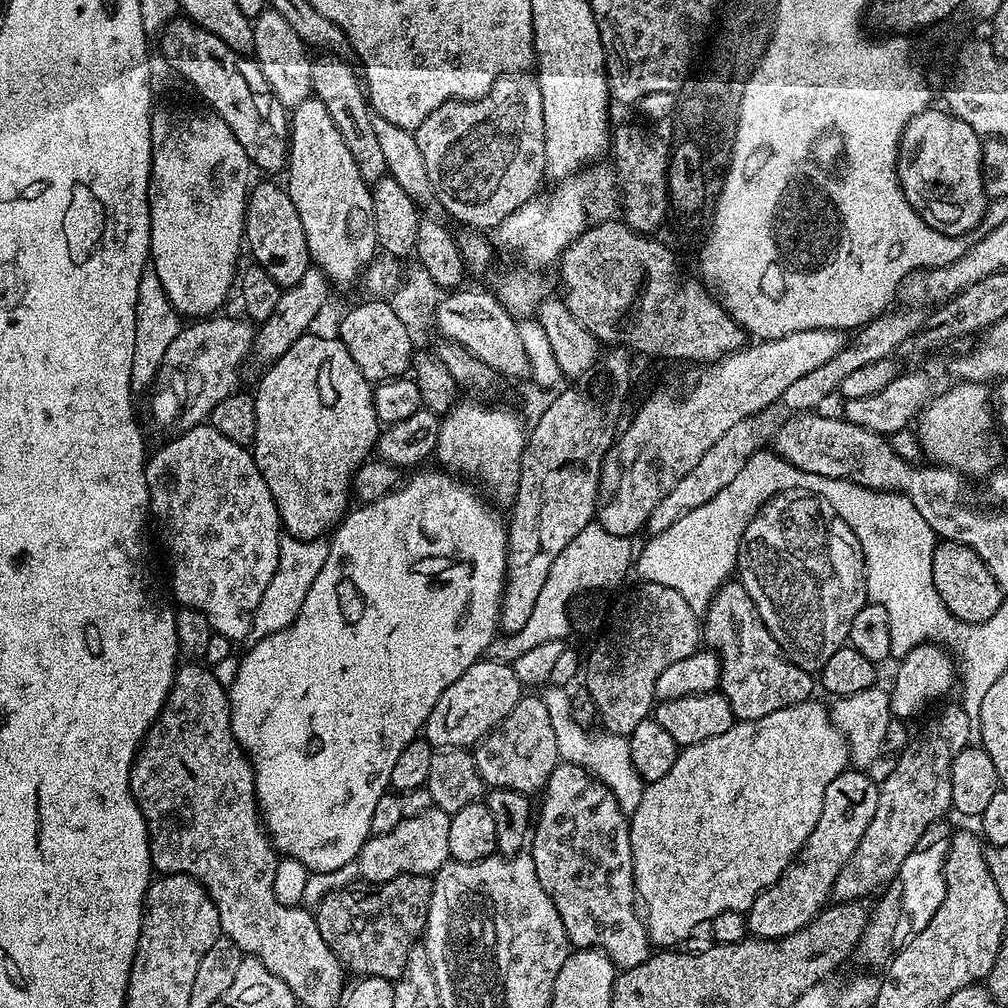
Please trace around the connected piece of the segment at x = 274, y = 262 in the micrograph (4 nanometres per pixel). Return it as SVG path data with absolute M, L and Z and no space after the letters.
M264 178L261 184L253 183L248 194L248 210L244 221L246 248L247 251L248 248L252 251L251 259L260 264L262 270L266 270L266 274L270 274L270 278L274 278L274 282L278 282L282 290L287 290L301 281L302 274L306 274L310 266L310 257L306 246L306 234L302 230L302 218L298 218L298 210L294 210L294 202L290 202L287 191L281 185L279 188L268 180L271 179Z

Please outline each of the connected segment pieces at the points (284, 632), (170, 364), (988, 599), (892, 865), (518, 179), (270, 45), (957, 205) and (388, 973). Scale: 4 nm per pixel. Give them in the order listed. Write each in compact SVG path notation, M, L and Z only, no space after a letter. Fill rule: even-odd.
M416 470L416 471L413 471L413 472L412 472L412 473L414 473L414 474L413 474L413 476L412 476L412 477L410 477L410 478L409 478L409 480L408 480L408 477L407 477L407 479L405 479L405 480L404 480L404 481L403 481L403 483L401 483L401 484L400 484L400 485L399 485L399 486L397 486L397 487L395 487L395 488L393 488L393 489L392 489L392 492L391 492L391 493L390 493L390 494L386 494L386 495L385 495L385 496L383 496L383 497L382 497L382 498L378 498L378 499L377 499L377 500L375 500L375 501L374 501L374 502L370 502L370 503L369 503L369 504L360 504L360 505L359 505L359 506L356 506L356 507L353 507L353 508L352 508L352 509L351 509L351 511L349 511L349 512L348 512L348 513L347 513L347 515L345 515L345 517L344 517L344 519L343 519L343 520L341 520L341 521L340 521L340 523L339 523L339 524L337 524L337 525L336 525L336 527L335 527L335 529L334 529L334 531L333 531L333 532L332 532L332 533L331 533L331 536L330 536L330 539L329 539L329 540L328 540L328 541L327 541L327 546L328 546L328 557L327 557L327 558L326 558L326 562L325 562L325 563L324 563L324 565L323 565L323 566L322 566L322 570L318 570L318 578L314 578L314 586L310 586L310 594L306 594L306 602L302 602L302 610L298 610L298 618L294 618L294 622L293 622L293 623L292 623L292 624L291 624L291 625L290 625L290 626L286 626L286 627L285 627L285 628L283 628L283 629L282 629L282 630L278 630L278 631L277 631L277 632L275 632L275 633L274 633L274 634L270 634L270 635L269 635L269 636L261 636L261 637L259 637L259 639L257 639L257 640L256 640L256 641L255 641L255 643L256 643L256 645L254 645L254 646L253 646L253 648L252 648L252 649L250 649L250 650L249 650L249 652L248 652L248 653L246 653L246 654L245 654L245 656L244 656L244 657L242 657L242 658L241 658L241 660L240 660L240 665L238 665L238 666L237 666L237 668L236 668L236 677L234 677L234 678L233 678L233 680L232 680L232 684L231 684L231 683L230 683L230 687L229 687L229 688L228 688L228 705L229 705L229 706L230 706L230 722L231 722L231 723L232 723L232 733L233 733L233 734L234 734L234 738L235 738L235 739L236 739L236 741L238 741L238 743L240 743L240 749L241 749L241 750L242 750L242 751L243 751L243 752L244 752L244 753L245 753L245 754L247 754L247 756L248 756L248 760L249 760L249 761L250 761L250 763L251 763L251 764L252 764L252 769L253 769L253 770L254 770L254 786L255 786L255 787L256 787L256 802L257 802L257 804L259 804L259 805L260 805L260 814L261 814L261 817L262 817L262 823L263 823L263 825L264 825L264 827L265 827L265 829L266 829L266 831L267 831L267 834L268 834L268 839L269 839L269 840L271 840L271 841L272 841L272 846L273 846L273 848L275 848L275 849L276 849L276 851L277 851L277 853L279 853L279 855L280 855L280 856L281 856L281 857L285 857L285 856L289 856L289 857L290 857L290 858L294 858L294 859L295 859L295 860L297 860L297 861L298 861L298 862L302 862L302 866L306 866L306 867L307 867L307 868L308 868L308 871L309 871L309 873L313 873L313 872L333 872L333 871L334 871L334 870L338 870L338 869L339 869L339 868L346 868L346 867L349 867L349 865L351 865L351 864L352 864L352 863L353 863L353 861L355 861L355 859L356 859L356 857L357 857L357 856L359 856L359 855L360 855L360 851L361 851L361 850L362 850L362 846L363 846L363 845L364 845L364 843L365 843L365 842L366 842L366 841L368 841L368 837L369 837L369 836L371 836L371 835L373 835L373 833L372 833L372 830L371 830L371 819L372 819L372 817L373 817L373 811L374 811L374 806L375 806L375 805L377 805L377 803L378 803L378 798L382 798L382 796L383 796L383 795L384 795L384 794L385 794L385 793L387 793L387 792L388 792L388 791L389 791L389 788L390 788L390 782L391 782L391 774L392 774L392 773L393 773L393 769L394 769L394 764L395 764L395 763L396 763L396 761L397 761L397 759L398 759L398 756L399 756L399 754L400 754L400 753L402 753L402 750L405 750L405 748L406 748L406 746L407 746L407 744L408 744L408 743L410 743L410 742L411 742L411 741L412 741L412 740L415 740L415 739L417 739L417 737L419 737L419 736L420 736L420 735L421 735L421 732L422 732L422 729L423 729L423 726L424 726L424 724L425 724L425 722L427 722L427 721L428 721L428 719L429 719L429 718L430 718L430 710L434 710L434 702L438 702L438 698L442 698L442 690L446 690L446 686L450 686L450 682L458 682L458 678L462 678L462 674L466 674L466 670L470 670L470 666L474 666L474 665L475 665L475 664L476 664L476 662L477 662L477 660L479 660L479 659L481 659L481 657L483 657L483 656L484 656L484 655L485 655L485 652L486 652L486 650L487 650L487 647L488 647L488 646L490 646L490 644L491 644L491 642L492 642L492 640L493 640L493 639L495 639L495 638L496 638L496 637L497 637L497 636L498 636L498 629L499 629L499 626L500 626L500 603L501 603L501 602L502 602L502 598L503 598L503 597L504 597L504 571L506 571L506 562L507 562L507 561L508 561L508 530L507 530L507 527L506 527L506 520L505 520L505 517L503 517L503 518L502 518L502 517L500 517L500 516L499 516L499 514L498 514L498 513L496 513L496 512L495 512L495 510L496 510L496 511L497 511L497 509L496 509L496 508L495 508L495 507L493 507L493 505L492 505L492 504L491 504L491 503L489 503L489 501L488 501L488 500L487 500L487 499L485 499L485 497L484 497L484 496L483 496L483 495L481 495L481 497L480 497L480 496L479 496L479 494L478 494L478 493L476 493L476 492L475 492L475 490L474 490L474 489L472 489L472 488L475 488L475 487L473 487L473 485L472 485L472 484L471 484L471 483L468 483L468 482L465 482L465 481L464 481L464 480L463 480L463 479L460 479L460 478L457 478L457 477L456 477L456 476L455 476L455 475L453 475L453 473L451 473L451 472L449 472L449 471L447 471L447 470L435 470L435 471L436 471L436 472L418 472L418 471L422 471L422 470Z
M217 314L197 319L189 326L181 327L178 338L170 342L170 350L166 350L162 358L160 375L156 377L152 396L152 420L167 434L179 434L197 428L211 417L214 406L222 402L232 392L237 391L240 380L240 367L244 359L250 356L254 348L254 328L247 319L235 320L232 316Z
M940 540L934 550L934 586L938 590L938 598L946 602L946 610L967 624L981 624L990 618L1002 606L1006 593L1000 586L994 574L986 566L986 562L970 550L970 546L959 544L953 540Z
M963 703L948 704L928 728L928 737L920 745L899 753L896 769L885 780L879 781L878 810L858 842L858 850L850 854L846 866L838 874L832 887L832 896L840 902L860 902L864 896L875 897L883 893L888 883L896 877L902 862L920 847L929 828L936 819L952 808L950 772L954 758L970 744L970 714Z
M509 74L500 76L496 79L493 88L480 100L448 100L442 106L438 106L438 110L434 110L434 114L430 114L430 118L426 118L426 122L419 124L414 131L418 142L418 150L422 150L422 162L426 162L426 178L430 178L430 186L436 194L437 205L441 209L444 207L450 215L461 220L462 223L474 227L471 229L496 229L505 218L514 214L514 210L518 210L518 206L522 206L526 201L533 199L539 193L536 191L539 190L540 183L545 183L546 138L544 137L544 119L542 118L542 94L535 75Z
M265 10L260 16L252 20L254 30L254 46L252 52L257 66L262 70L266 82L270 82L270 90L282 102L286 110L297 108L312 96L312 62L310 48L294 34L294 26L282 18L282 14Z
M936 106L929 107L926 112L919 112L919 114L906 126L906 130L900 139L900 149L898 150L898 158L896 159L896 173L900 179L902 190L906 194L906 202L910 202L910 206L923 218L923 220L925 220L925 222L927 222L927 224L930 225L930 227L939 232L945 232L947 236L962 236L971 233L971 228L983 218L984 211L990 207L990 201L986 194L986 190L984 189L984 173L980 171L981 143L982 138L969 124L967 124L967 122L965 122L965 120L958 119L947 110L941 110L941 112L939 112L939 110L936 109Z
M402 874L398 878L390 878L384 884L367 889L369 892L352 892L353 890L337 890L315 905L316 925L330 950L340 959L349 973L357 972L357 977L377 976L390 981L399 980L408 961L412 948L424 935L424 927L428 921L432 882L429 877L418 874Z

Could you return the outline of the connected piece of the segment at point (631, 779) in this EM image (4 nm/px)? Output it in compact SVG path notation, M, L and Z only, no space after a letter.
M549 687L548 693L543 693L542 699L546 702L546 710L550 713L550 722L554 725L554 738L558 738L558 754L561 761L566 764L576 764L580 768L592 773L597 780L603 782L618 798L618 806L626 814L631 814L642 802L645 783L641 780L638 770L634 770L634 762L630 762L630 746L627 739L615 736L613 732L599 730L591 732L583 728L572 717L572 700L568 697L567 687Z

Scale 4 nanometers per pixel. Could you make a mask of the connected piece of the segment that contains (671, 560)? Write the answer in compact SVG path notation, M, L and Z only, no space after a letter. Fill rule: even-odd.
M761 450L752 455L750 462L746 462L730 482L732 488L728 488L728 492L718 490L718 494L710 498L708 508L700 506L700 512L690 510L688 520L678 518L670 530L652 536L652 552L641 556L639 553L634 560L634 572L641 576L639 579L643 583L678 590L678 594L690 602L690 610L698 614L707 612L716 591L729 583L735 573L746 526L750 526L760 507L779 492L795 492L808 484L820 484L820 476L798 470L771 450Z

